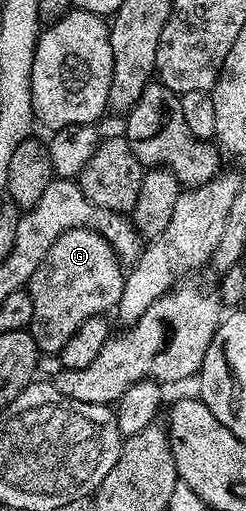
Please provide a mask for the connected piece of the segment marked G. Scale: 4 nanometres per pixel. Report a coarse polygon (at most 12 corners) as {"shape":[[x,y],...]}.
{"shape":[[89,227],[66,230],[27,282],[30,335],[59,355],[113,311],[125,273]]}

